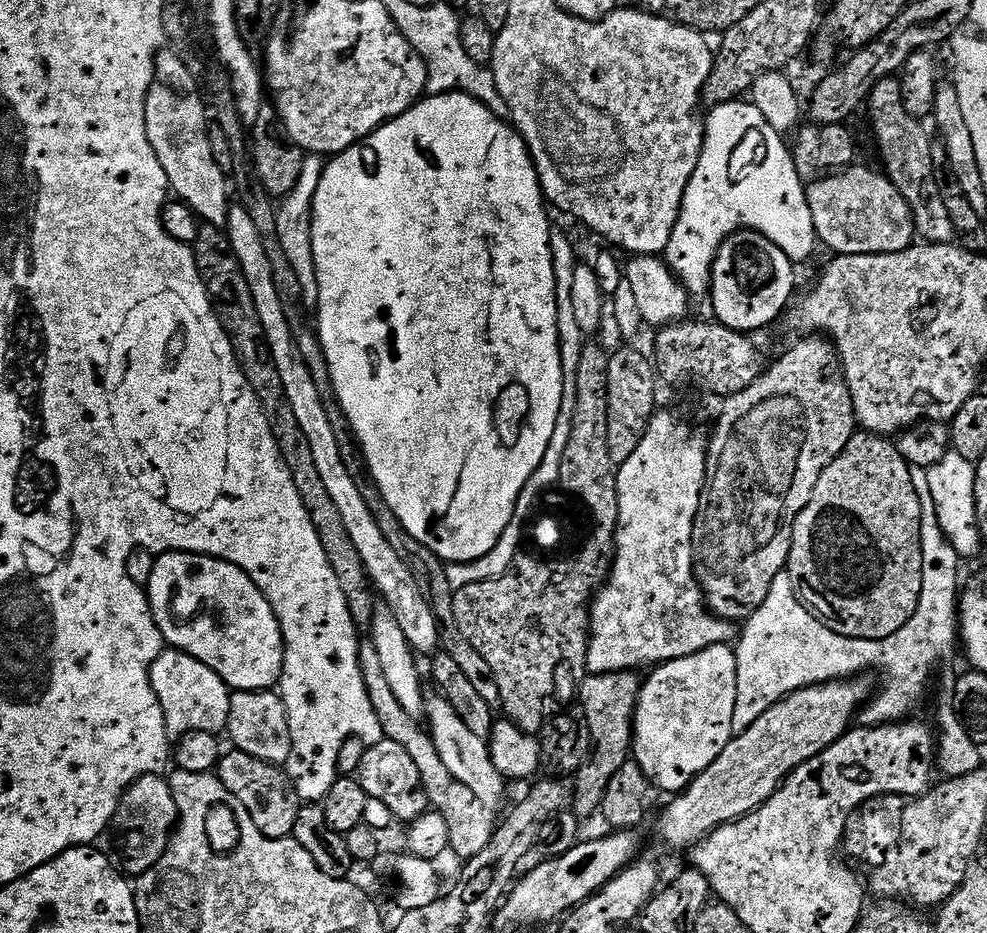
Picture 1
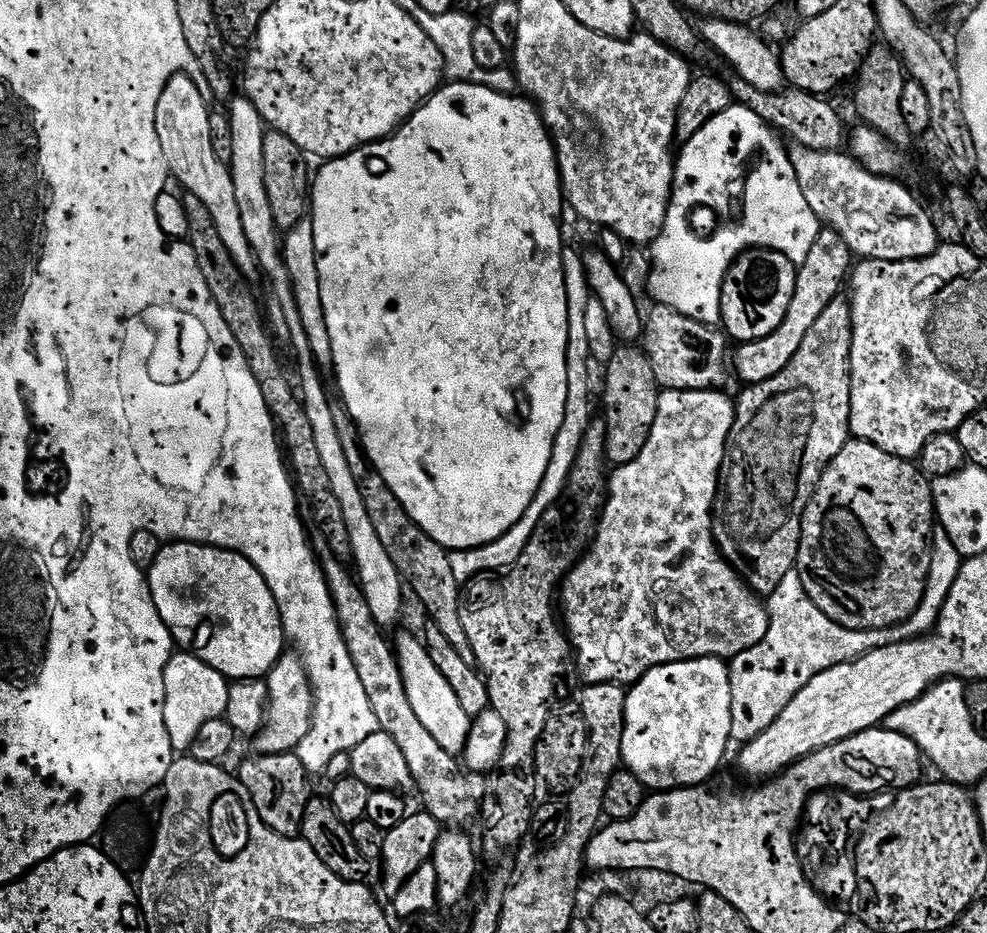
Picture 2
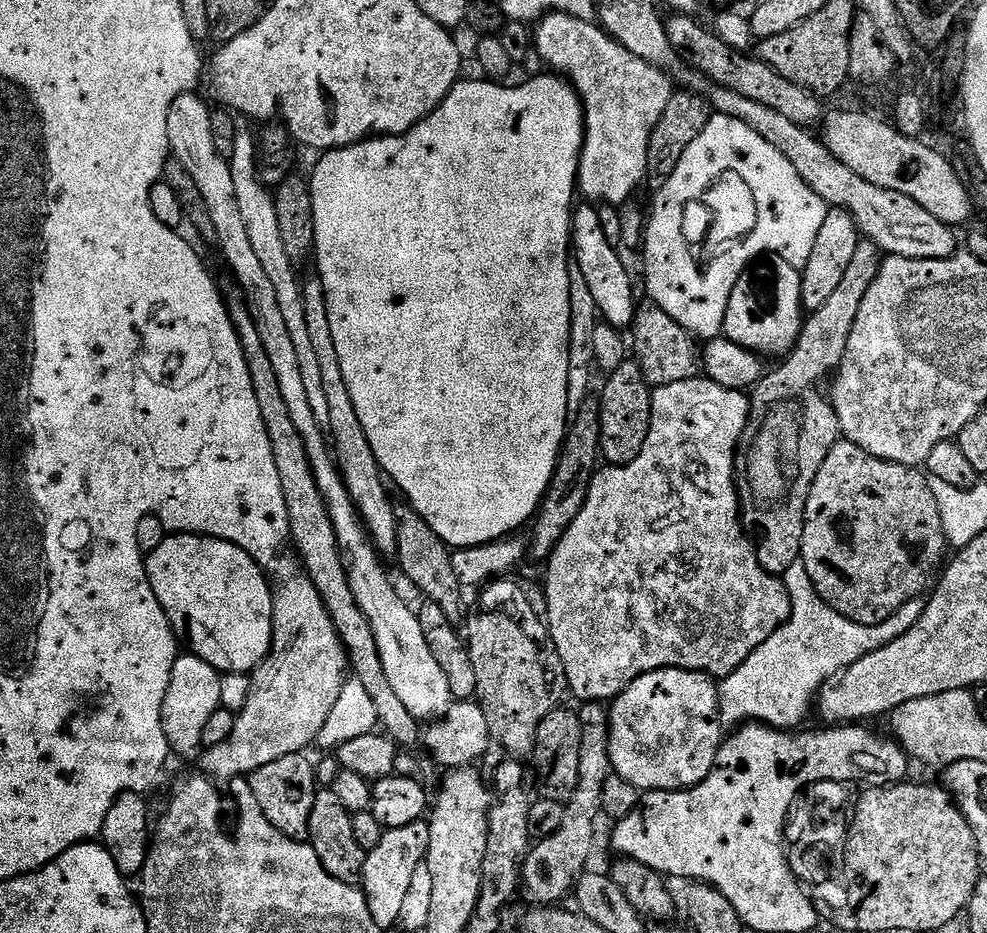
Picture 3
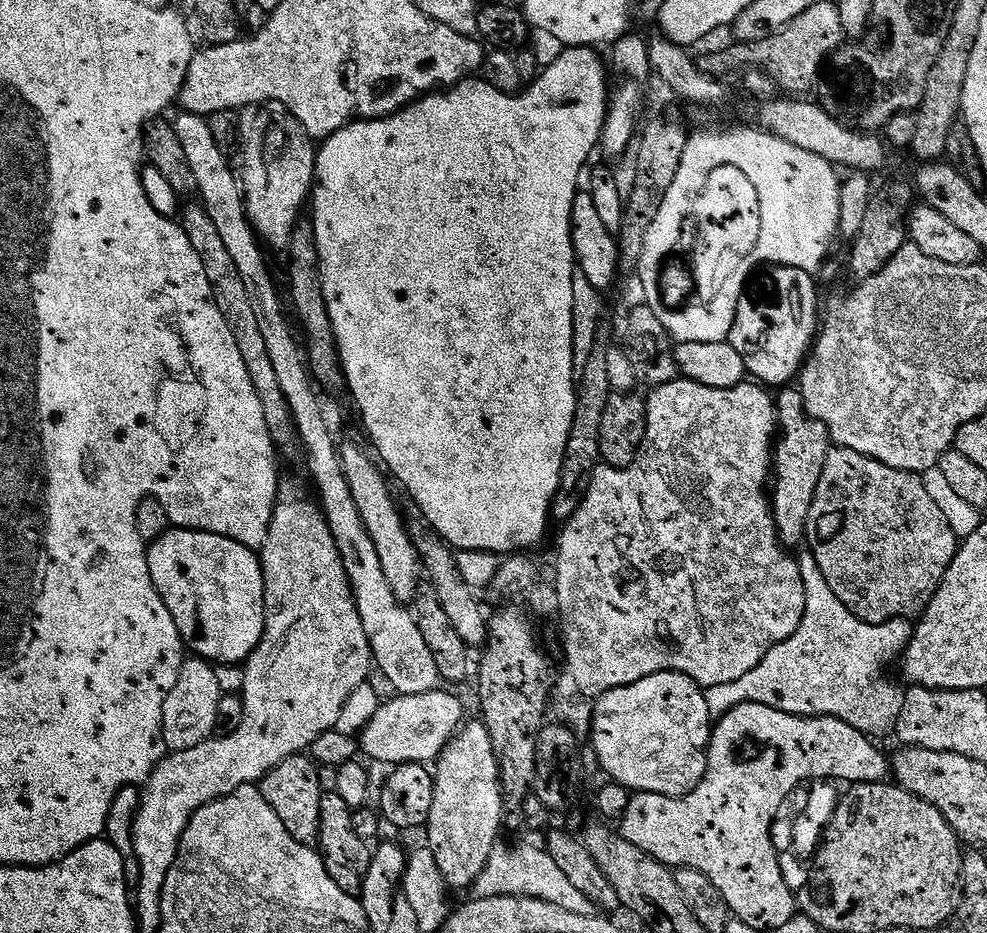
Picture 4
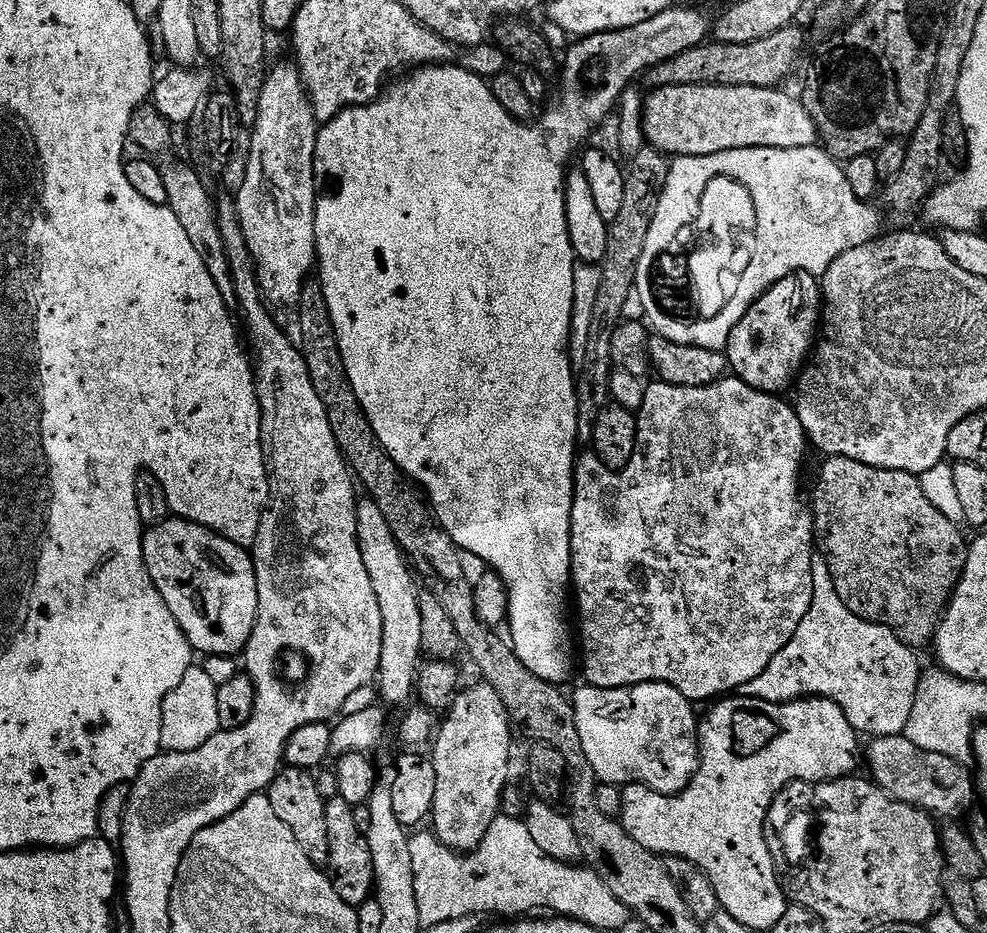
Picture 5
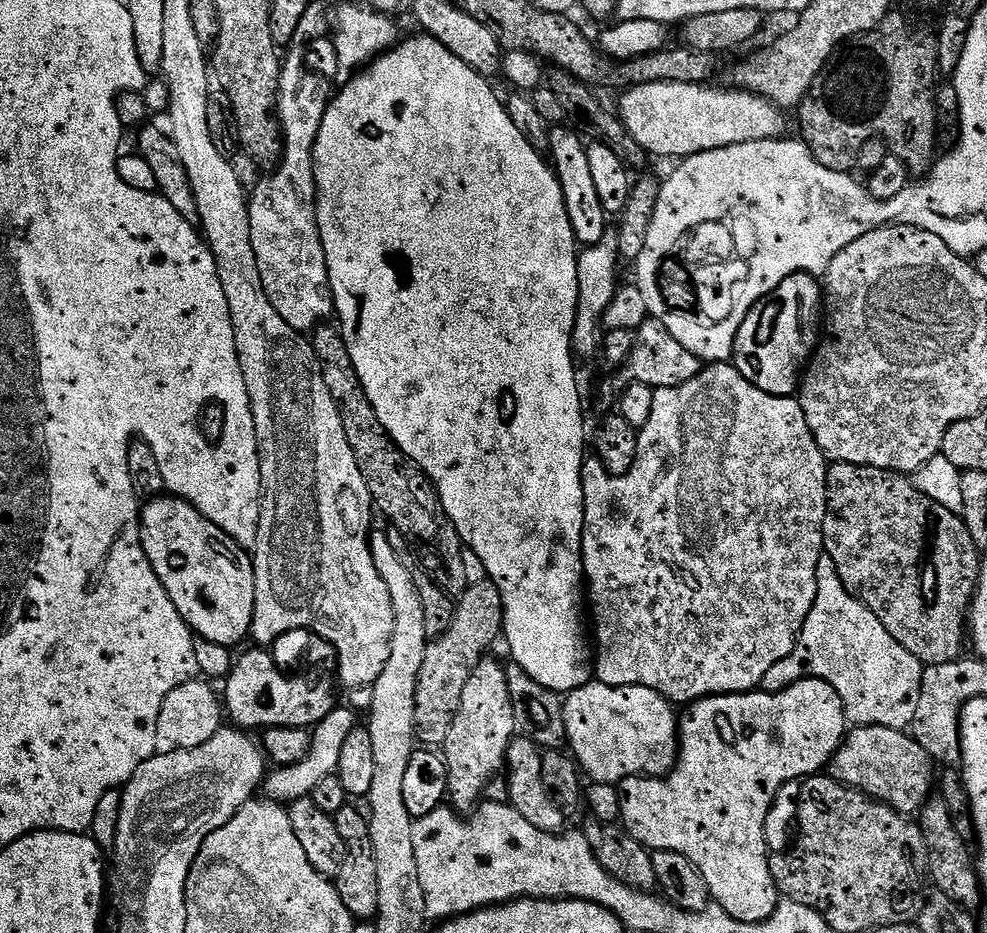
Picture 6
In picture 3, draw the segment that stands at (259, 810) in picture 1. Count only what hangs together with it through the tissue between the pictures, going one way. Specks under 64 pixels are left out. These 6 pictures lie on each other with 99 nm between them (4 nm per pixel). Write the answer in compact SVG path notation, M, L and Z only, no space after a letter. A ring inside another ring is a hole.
M298 752L286 754L286 758L278 758L278 762L270 762L270 766L262 766L250 776L252 793L254 798L258 798L258 806L262 806L262 814L291 840L304 840L308 836L310 810L314 810L318 791L316 769L313 761L306 757Z

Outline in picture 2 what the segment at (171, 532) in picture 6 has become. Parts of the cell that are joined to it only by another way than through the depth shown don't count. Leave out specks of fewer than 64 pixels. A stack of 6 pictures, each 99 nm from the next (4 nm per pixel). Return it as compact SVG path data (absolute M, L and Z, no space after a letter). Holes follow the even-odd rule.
M177 540L165 543L161 547L158 558L154 558L154 562L146 570L146 575L148 578L148 593L152 596L154 606L158 606L158 614L162 618L162 622L166 622L175 647L190 653L192 656L197 656L202 662L206 662L206 666L218 670L218 674L227 676L229 681L259 680L267 677L269 670L280 661L281 656L285 655L286 637L284 627L280 621L280 611L274 602L274 594L270 594L270 586L266 586L266 578L262 578L260 571L242 554L231 552L225 548L215 548L209 544L192 544L189 540Z

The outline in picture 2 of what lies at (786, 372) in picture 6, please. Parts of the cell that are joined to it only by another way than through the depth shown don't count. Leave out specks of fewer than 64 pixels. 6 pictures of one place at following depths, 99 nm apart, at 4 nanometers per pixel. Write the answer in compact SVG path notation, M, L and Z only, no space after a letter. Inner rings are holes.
M749 248L740 253L730 266L722 286L720 299L720 319L722 328L733 341L761 340L782 326L786 314L790 310L790 298L794 298L794 282L797 265L786 258L786 254L775 252L772 248Z

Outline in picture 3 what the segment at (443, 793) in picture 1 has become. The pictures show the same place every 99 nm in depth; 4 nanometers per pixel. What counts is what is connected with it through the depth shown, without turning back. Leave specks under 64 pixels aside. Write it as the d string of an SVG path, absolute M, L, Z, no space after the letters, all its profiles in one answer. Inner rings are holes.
M225 287L222 295L225 304L228 305L228 320L238 334L238 342L246 358L246 370L250 370L250 382L254 386L254 395L258 397L258 410L262 412L262 422L266 422L266 435L270 438L270 451L274 453L278 482L282 482L282 498L286 498L288 534L291 543L294 548L296 544L297 550L300 551L300 556L304 559L303 571L314 582L334 622L334 630L338 630L338 638L344 643L344 649L348 652L351 675L358 682L362 682L362 686L366 686L366 694L370 694L370 702L374 702L379 727L383 729L389 740L397 745L405 744L406 747L412 748L415 744L421 743L421 725L410 714L410 710L406 710L406 705L398 698L398 694L394 694L390 681L386 679L386 670L382 670L382 658L378 654L378 642L374 642L374 630L370 630L370 622L366 614L362 614L362 606L354 602L354 593L350 590L350 582L342 566L338 538L334 534L330 514L318 490L318 482L314 482L302 434L298 434L294 421L290 419L290 410L286 410L282 390L278 387L278 377L274 375L270 357L266 355L266 350L262 346L258 326L254 326L254 318L250 318L250 310L240 288Z

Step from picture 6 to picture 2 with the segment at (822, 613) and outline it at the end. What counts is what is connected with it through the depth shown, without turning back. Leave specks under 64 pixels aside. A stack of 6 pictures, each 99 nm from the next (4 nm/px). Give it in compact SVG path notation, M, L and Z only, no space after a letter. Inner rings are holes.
M937 527L930 541L930 570L928 581L924 587L924 597L916 608L916 612L902 624L893 629L876 628L872 632L850 630L838 622L831 620L806 594L802 586L802 578L796 571L786 574L778 582L778 586L767 597L768 629L766 638L758 642L750 650L732 657L730 661L730 686L732 687L732 740L747 742L758 738L762 730L766 730L786 710L786 706L822 670L830 670L830 666L838 666L847 660L856 660L870 650L881 648L887 644L898 644L901 640L925 635L936 627L942 606L950 594L950 586L954 586L954 578L958 578L958 570L962 558L950 542L946 530Z

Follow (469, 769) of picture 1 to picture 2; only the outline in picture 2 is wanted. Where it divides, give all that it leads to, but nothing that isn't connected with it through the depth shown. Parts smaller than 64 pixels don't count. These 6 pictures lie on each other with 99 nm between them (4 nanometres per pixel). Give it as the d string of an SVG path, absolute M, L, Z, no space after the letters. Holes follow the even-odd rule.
M419 635L395 637L394 651L402 682L406 686L406 698L410 698L410 707L414 709L414 714L418 714L422 726L430 730L430 735L438 741L442 750L453 754L463 753L468 735L472 732L473 717L468 716L466 710L462 710L454 690L450 690L450 682L446 682L438 666L434 666L423 639Z

